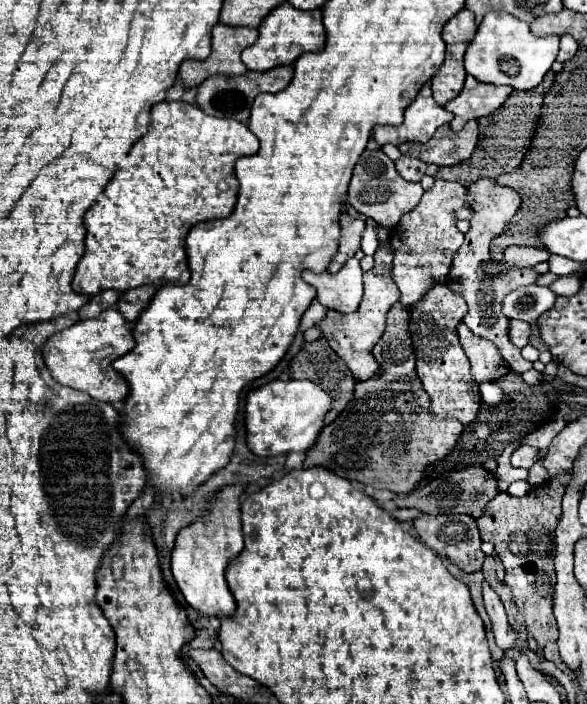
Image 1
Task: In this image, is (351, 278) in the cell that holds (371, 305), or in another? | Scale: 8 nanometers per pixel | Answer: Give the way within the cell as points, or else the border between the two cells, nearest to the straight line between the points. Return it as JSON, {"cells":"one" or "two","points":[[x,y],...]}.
{"cells":"two","points":[[328,310],[334,309],[335,311],[340,311],[341,313],[347,314],[354,313],[359,308],[364,293],[364,283],[362,280],[364,272]]}

